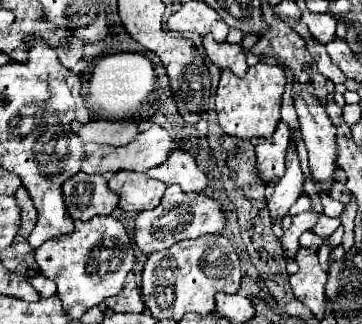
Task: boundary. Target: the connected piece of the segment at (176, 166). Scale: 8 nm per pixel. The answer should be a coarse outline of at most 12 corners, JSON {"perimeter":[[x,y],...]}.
{"perimeter":[[172,151],[148,175],[200,193],[208,177],[190,153]]}

